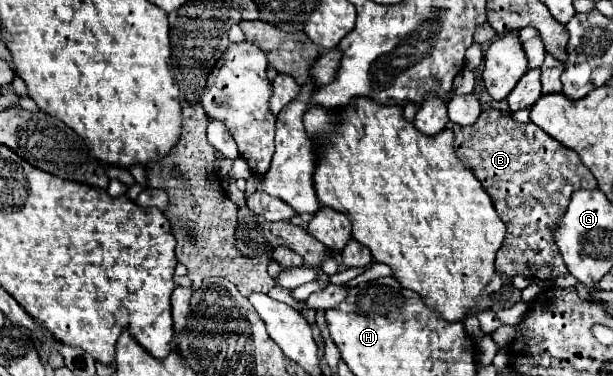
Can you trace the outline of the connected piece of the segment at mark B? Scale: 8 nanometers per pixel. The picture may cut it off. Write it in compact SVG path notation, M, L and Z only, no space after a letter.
M483 110L483 114L477 118L475 124L471 126L453 126L455 132L455 150L457 158L465 168L469 168L487 194L493 200L493 206L499 214L499 218L507 226L507 234L503 240L503 246L497 252L497 262L495 268L501 276L513 278L513 276L525 276L529 280L557 280L559 276L567 274L567 266L559 254L559 248L555 244L555 228L559 226L565 208L569 204L569 198L575 190L579 188L597 188L597 182L593 174L581 164L579 154L575 150L569 150L555 138L551 138L547 132L543 132L539 126L533 122L521 124L511 118L509 112L501 110Z

